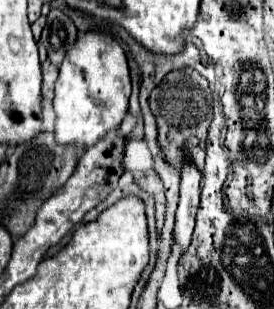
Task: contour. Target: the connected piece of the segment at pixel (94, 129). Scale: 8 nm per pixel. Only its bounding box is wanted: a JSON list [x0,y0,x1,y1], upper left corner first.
[53,31,131,147]

